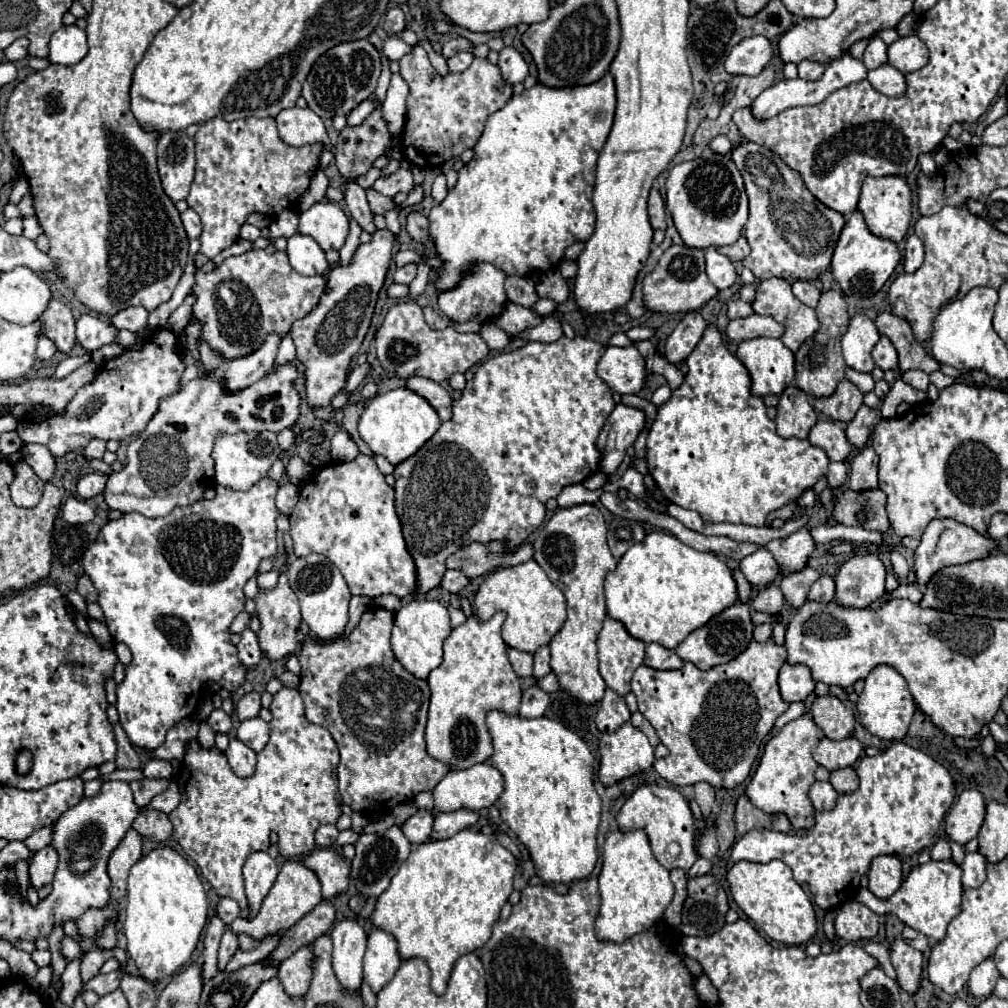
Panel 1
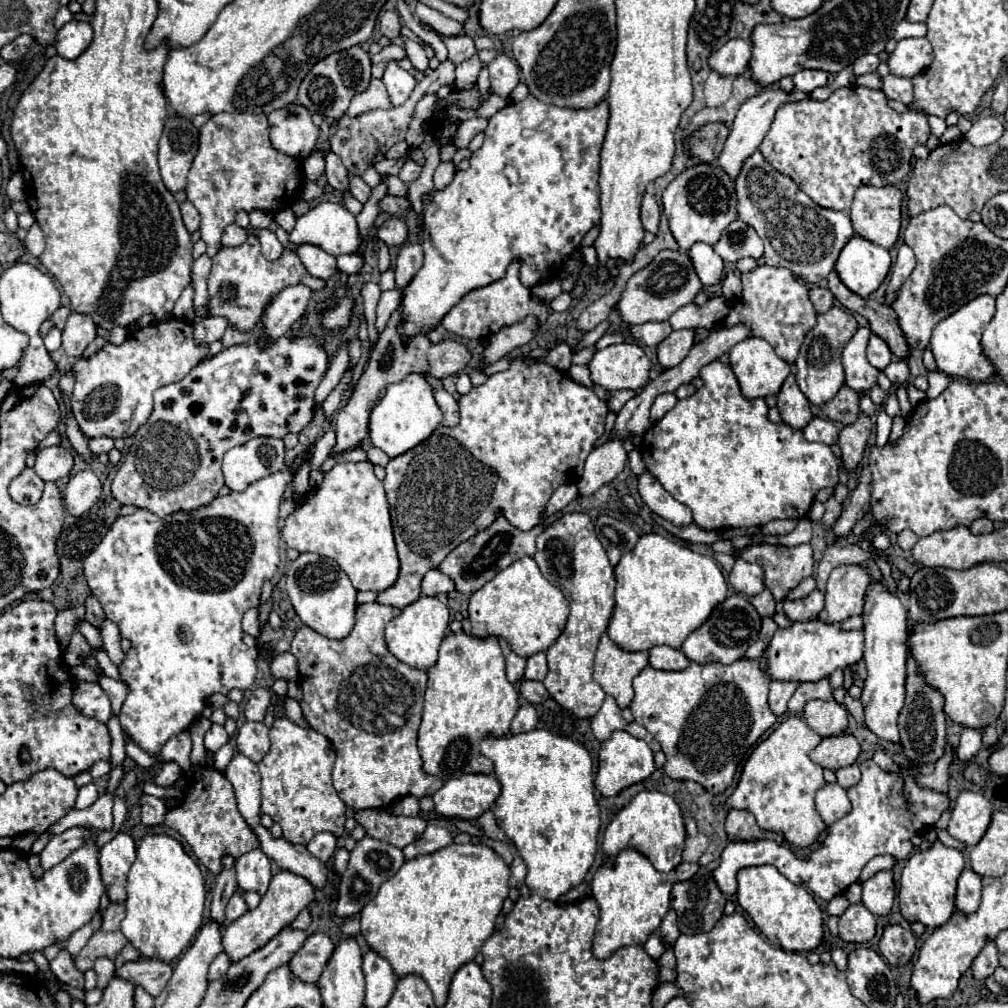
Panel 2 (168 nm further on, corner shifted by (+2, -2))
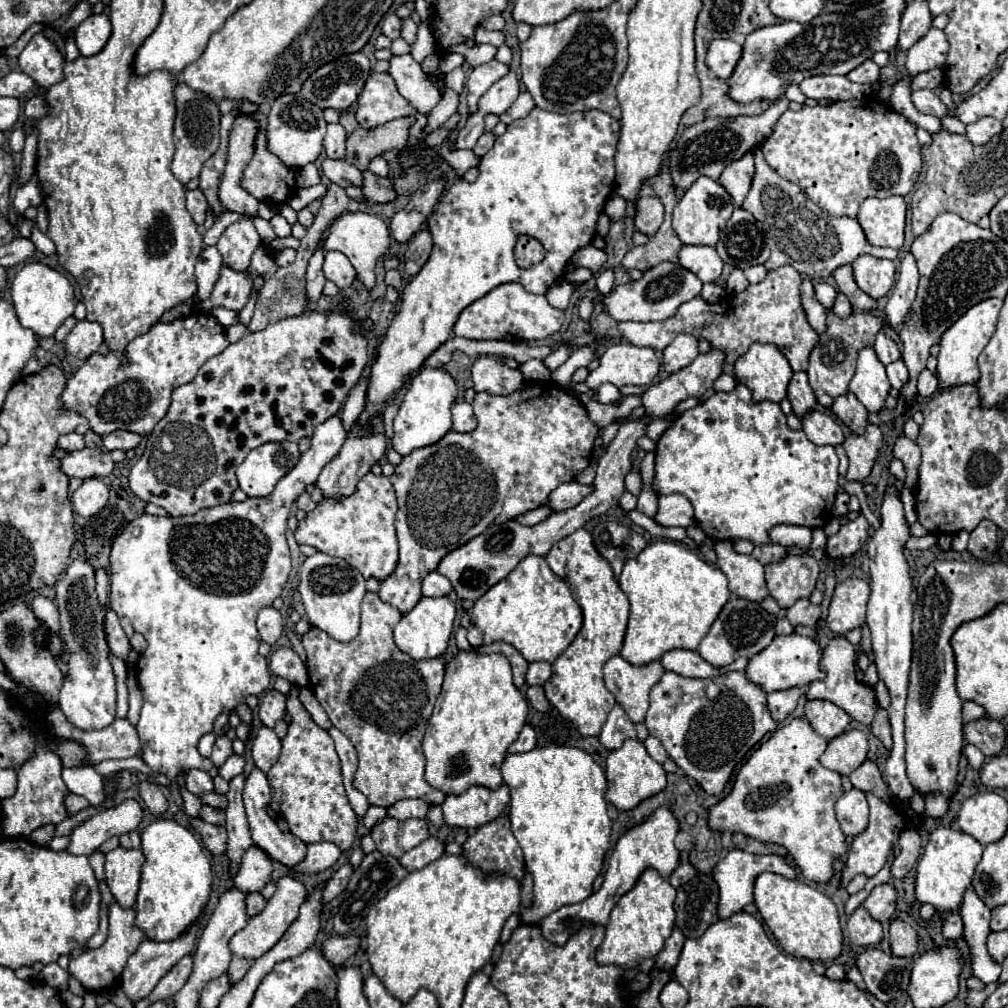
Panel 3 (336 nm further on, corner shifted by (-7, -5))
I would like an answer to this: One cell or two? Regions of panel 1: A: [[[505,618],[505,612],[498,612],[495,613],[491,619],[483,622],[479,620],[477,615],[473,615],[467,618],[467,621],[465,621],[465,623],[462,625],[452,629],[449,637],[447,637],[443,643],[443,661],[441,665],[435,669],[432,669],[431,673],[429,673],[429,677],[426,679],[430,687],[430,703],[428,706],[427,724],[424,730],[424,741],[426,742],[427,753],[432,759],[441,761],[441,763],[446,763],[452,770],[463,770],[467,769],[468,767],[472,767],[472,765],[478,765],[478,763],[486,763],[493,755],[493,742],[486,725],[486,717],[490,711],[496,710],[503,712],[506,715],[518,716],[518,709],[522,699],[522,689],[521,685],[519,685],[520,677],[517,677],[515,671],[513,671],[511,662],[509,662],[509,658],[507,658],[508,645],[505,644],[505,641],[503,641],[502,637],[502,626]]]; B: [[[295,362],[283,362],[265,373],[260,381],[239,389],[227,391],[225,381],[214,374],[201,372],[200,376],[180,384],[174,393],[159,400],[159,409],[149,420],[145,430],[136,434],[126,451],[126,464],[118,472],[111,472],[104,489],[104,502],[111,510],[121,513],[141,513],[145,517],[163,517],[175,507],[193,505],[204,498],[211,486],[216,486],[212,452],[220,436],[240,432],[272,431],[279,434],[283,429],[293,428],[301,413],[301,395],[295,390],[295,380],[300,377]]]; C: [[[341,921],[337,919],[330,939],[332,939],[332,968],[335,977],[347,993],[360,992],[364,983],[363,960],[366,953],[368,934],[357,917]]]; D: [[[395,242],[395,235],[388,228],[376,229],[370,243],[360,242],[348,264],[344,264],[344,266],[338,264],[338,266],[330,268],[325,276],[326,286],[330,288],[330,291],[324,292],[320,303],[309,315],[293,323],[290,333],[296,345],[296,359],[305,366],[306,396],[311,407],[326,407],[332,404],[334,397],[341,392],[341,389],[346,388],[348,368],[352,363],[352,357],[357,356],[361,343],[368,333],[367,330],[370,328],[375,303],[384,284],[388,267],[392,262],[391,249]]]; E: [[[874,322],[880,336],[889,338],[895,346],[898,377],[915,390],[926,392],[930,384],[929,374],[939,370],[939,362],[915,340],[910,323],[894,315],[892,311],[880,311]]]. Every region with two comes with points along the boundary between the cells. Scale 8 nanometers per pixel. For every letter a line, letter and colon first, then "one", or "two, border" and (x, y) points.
A: one
B: one
C: one
D: one
E: two, border (899, 374), (910, 368), (919, 368), (928, 374)

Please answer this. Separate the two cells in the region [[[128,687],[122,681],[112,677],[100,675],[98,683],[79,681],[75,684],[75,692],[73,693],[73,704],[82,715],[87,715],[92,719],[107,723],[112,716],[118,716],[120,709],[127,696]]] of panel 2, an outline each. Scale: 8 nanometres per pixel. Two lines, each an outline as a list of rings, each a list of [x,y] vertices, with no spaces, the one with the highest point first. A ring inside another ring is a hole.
[[[105,674],[100,675],[99,686],[105,691],[107,698],[109,698],[112,707],[112,716],[118,716],[123,700],[127,696],[128,687],[122,681],[112,677],[106,677]]]
[[[79,681],[75,684],[73,704],[82,715],[107,723],[112,717],[112,707],[105,691],[98,683]]]

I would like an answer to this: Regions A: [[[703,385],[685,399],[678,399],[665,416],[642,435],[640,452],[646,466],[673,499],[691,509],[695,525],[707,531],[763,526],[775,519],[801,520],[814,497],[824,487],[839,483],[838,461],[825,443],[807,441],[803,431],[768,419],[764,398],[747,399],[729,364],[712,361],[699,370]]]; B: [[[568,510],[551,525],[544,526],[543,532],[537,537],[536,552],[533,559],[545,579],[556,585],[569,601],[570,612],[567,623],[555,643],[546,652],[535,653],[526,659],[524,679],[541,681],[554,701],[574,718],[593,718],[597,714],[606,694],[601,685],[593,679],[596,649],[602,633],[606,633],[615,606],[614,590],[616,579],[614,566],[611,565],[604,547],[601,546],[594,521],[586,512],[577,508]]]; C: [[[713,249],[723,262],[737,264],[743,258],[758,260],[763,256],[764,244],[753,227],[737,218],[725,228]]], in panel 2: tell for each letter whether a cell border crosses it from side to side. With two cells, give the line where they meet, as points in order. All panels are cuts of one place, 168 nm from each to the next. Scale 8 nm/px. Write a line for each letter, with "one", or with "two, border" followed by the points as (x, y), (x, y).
A: one
B: two, border (546, 652), (547, 672), (542, 682)
C: one

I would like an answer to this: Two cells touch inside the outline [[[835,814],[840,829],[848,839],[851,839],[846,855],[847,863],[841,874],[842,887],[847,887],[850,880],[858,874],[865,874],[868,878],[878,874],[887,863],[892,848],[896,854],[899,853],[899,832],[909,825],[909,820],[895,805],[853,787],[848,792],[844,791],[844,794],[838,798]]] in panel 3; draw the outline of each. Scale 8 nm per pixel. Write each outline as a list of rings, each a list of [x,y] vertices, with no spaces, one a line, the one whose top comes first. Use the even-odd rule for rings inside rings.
[[[852,788],[838,798],[835,804],[835,814],[840,829],[848,839],[862,834],[869,823],[869,805],[866,793]]]
[[[866,793],[866,797],[869,805],[869,823],[862,834],[858,834],[850,840],[846,855],[847,863],[841,874],[842,887],[847,887],[850,880],[858,874],[865,874],[868,878],[878,874],[878,871],[887,863],[891,849],[893,848],[896,854],[899,853],[899,832],[909,825],[909,820],[902,814],[902,810],[899,810],[895,805],[877,798],[874,794]]]

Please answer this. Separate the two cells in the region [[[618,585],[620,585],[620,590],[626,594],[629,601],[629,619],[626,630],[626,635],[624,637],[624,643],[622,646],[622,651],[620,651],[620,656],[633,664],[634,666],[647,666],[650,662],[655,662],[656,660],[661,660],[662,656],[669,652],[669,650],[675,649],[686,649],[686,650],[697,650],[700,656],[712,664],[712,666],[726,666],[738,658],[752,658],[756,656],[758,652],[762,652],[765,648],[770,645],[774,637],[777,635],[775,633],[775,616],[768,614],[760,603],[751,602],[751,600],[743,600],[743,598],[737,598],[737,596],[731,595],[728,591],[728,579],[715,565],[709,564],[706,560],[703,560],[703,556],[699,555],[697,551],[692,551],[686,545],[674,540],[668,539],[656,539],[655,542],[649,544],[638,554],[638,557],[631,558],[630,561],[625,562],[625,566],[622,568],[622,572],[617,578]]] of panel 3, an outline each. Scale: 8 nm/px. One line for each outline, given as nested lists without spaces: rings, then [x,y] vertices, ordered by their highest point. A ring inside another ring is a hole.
[[[656,539],[638,557],[626,561],[617,581],[629,601],[628,625],[619,655],[634,666],[647,666],[650,662],[661,660],[669,650],[697,650],[731,596],[728,579],[719,568],[703,560],[703,556],[683,543],[668,539]]]
[[[731,595],[716,617],[708,634],[701,640],[697,648],[700,656],[712,666],[726,666],[738,658],[752,658],[770,645],[775,633],[775,616],[768,614],[760,603],[743,600]]]

